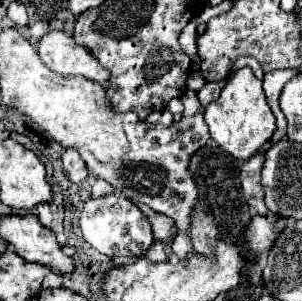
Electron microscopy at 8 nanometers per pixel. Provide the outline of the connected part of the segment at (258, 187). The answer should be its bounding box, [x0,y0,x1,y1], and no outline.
[240,154,268,216]

